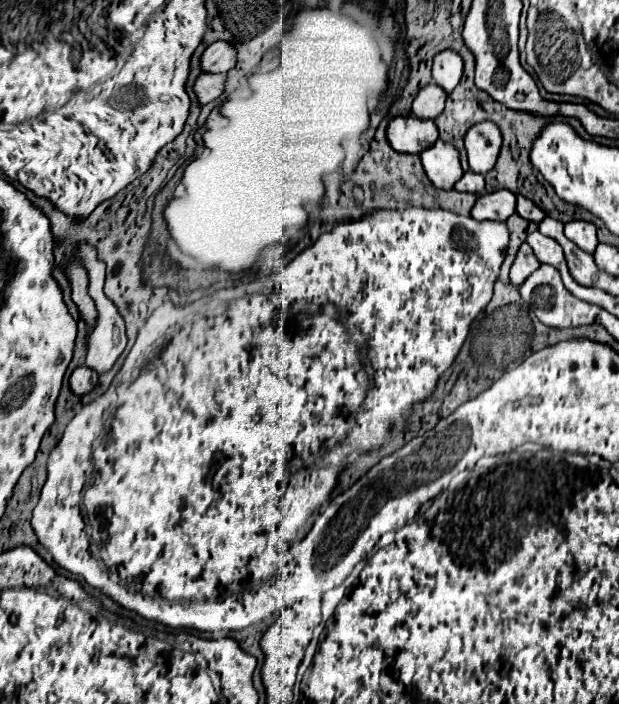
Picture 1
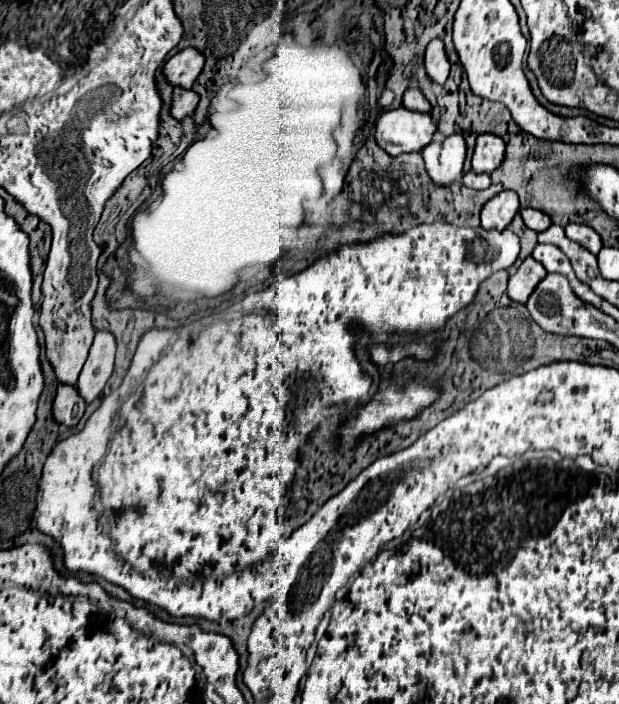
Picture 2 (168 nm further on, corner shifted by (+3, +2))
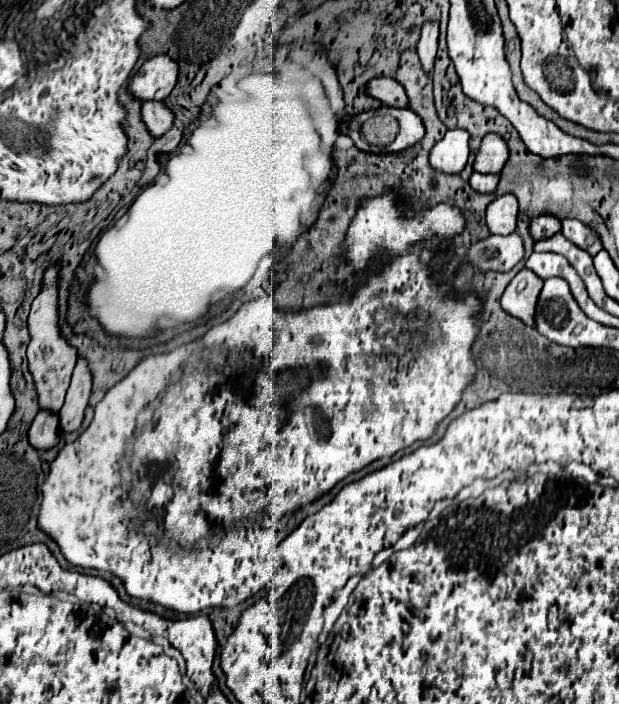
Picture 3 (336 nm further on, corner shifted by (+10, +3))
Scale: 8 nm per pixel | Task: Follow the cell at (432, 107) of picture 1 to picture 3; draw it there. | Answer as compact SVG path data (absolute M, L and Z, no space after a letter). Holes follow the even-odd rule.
M374 78L370 82L368 88L370 96L378 98L380 102L394 106L394 108L408 108L408 96L406 90L402 88L402 84L398 84L398 80L394 78Z

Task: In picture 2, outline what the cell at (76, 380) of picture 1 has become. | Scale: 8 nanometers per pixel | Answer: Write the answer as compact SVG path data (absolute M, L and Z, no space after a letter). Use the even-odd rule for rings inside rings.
M59 385L57 397L53 401L53 419L67 429L73 429L85 413L85 401L77 395L75 387Z

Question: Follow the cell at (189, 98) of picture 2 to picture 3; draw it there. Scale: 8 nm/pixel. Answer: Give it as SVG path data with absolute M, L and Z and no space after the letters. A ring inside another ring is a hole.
M148 100L142 104L142 118L152 136L162 136L174 126L174 112L162 100Z

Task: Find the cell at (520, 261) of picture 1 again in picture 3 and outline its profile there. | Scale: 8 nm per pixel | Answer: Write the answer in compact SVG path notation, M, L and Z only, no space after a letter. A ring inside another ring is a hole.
M522 268L506 286L500 300L502 308L508 314L518 316L526 324L534 326L534 304L538 300L538 292L542 290L542 284L544 282L542 278L538 278L538 274Z

